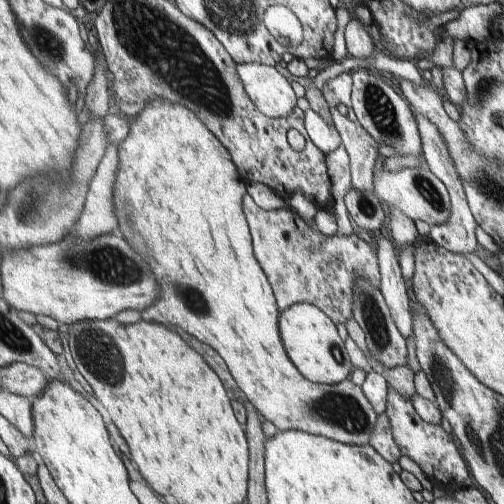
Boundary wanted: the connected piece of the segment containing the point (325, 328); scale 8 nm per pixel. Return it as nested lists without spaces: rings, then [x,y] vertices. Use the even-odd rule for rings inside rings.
[[[296,303],[280,312],[279,333],[291,361],[304,378],[313,383],[335,385],[348,378],[353,364],[349,359],[345,342],[336,329],[335,322],[319,307],[310,303]]]

